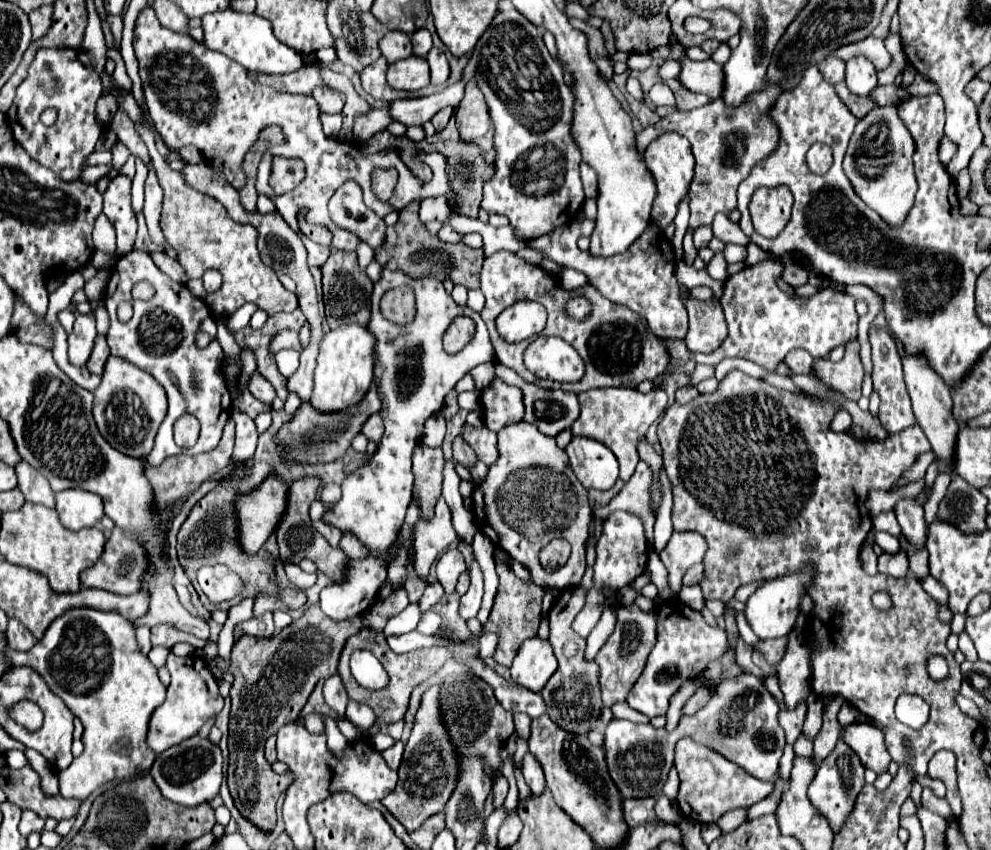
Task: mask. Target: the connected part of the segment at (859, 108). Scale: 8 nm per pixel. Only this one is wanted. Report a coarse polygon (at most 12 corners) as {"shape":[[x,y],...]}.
{"shape":[[843,81],[837,95],[857,119],[875,107],[869,97],[853,95]]}

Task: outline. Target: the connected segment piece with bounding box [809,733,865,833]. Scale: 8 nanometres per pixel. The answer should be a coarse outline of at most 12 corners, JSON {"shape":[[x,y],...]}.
{"shape":[[843,741],[821,763],[809,799],[835,833],[863,787],[863,765]]}

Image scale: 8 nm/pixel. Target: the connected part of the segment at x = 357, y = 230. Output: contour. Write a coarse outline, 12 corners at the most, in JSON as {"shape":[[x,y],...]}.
{"shape":[[357,181],[329,201],[335,225],[379,249],[385,221],[363,203]]}

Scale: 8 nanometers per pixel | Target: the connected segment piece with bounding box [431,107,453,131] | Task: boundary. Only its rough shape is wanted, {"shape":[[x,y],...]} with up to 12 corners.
{"shape":[[453,107],[443,109],[431,119],[437,131],[449,123]]}

